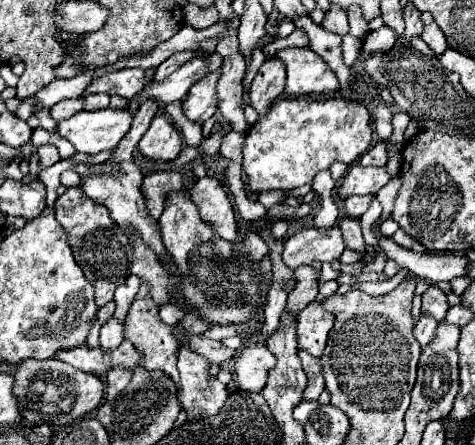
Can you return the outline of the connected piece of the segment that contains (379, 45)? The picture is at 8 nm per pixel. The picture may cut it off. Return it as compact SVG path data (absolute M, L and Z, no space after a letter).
M380 27L376 31L370 31L366 37L364 37L364 45L362 45L362 51L366 55L374 55L374 53L386 53L386 49L394 47L396 43L396 35L390 27Z

